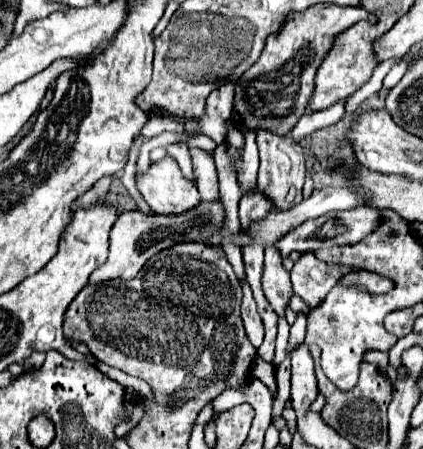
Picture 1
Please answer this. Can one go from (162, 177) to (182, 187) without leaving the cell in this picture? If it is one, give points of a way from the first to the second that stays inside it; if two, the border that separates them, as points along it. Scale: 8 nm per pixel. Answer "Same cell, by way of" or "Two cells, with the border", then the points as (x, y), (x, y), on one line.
Same cell, by way of (172, 186)

